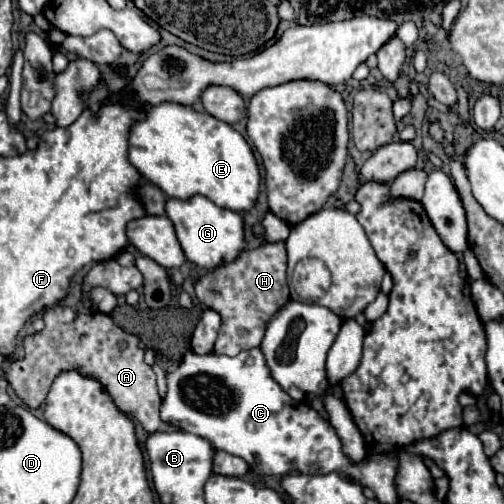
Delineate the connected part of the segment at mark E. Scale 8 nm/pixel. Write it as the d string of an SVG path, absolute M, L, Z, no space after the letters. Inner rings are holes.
M134 93L118 95L118 99L120 105L144 111L144 119L130 127L128 161L146 181L176 199L188 199L198 193L232 211L248 211L254 205L260 185L256 157L246 139L228 123L172 101L152 105L138 101Z

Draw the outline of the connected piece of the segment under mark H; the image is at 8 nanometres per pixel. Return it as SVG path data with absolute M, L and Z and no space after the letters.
M268 243L258 249L244 251L234 261L224 263L200 277L194 289L200 303L222 315L222 327L214 345L216 355L234 357L244 349L260 347L266 323L274 311L290 299L286 283L286 245Z

